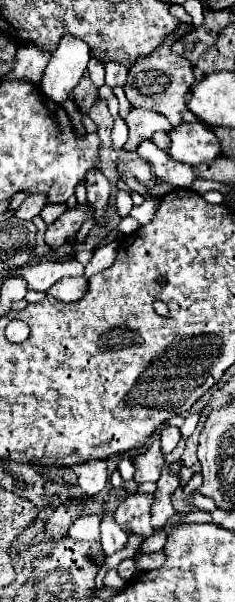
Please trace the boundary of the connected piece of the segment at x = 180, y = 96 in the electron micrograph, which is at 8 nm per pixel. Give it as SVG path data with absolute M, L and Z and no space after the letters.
M180 22L180 26L172 34L168 34L168 38L164 38L164 42L152 54L138 60L128 70L128 80L124 84L124 92L134 108L146 108L146 110L160 112L168 118L168 122L174 122L174 124L182 122L182 112L186 110L186 94L190 92L190 88L194 84L194 74L192 74L192 64L186 58L174 54L170 50L170 44L174 44L176 36L186 34L186 30L190 30L190 28L192 28L192 24Z

